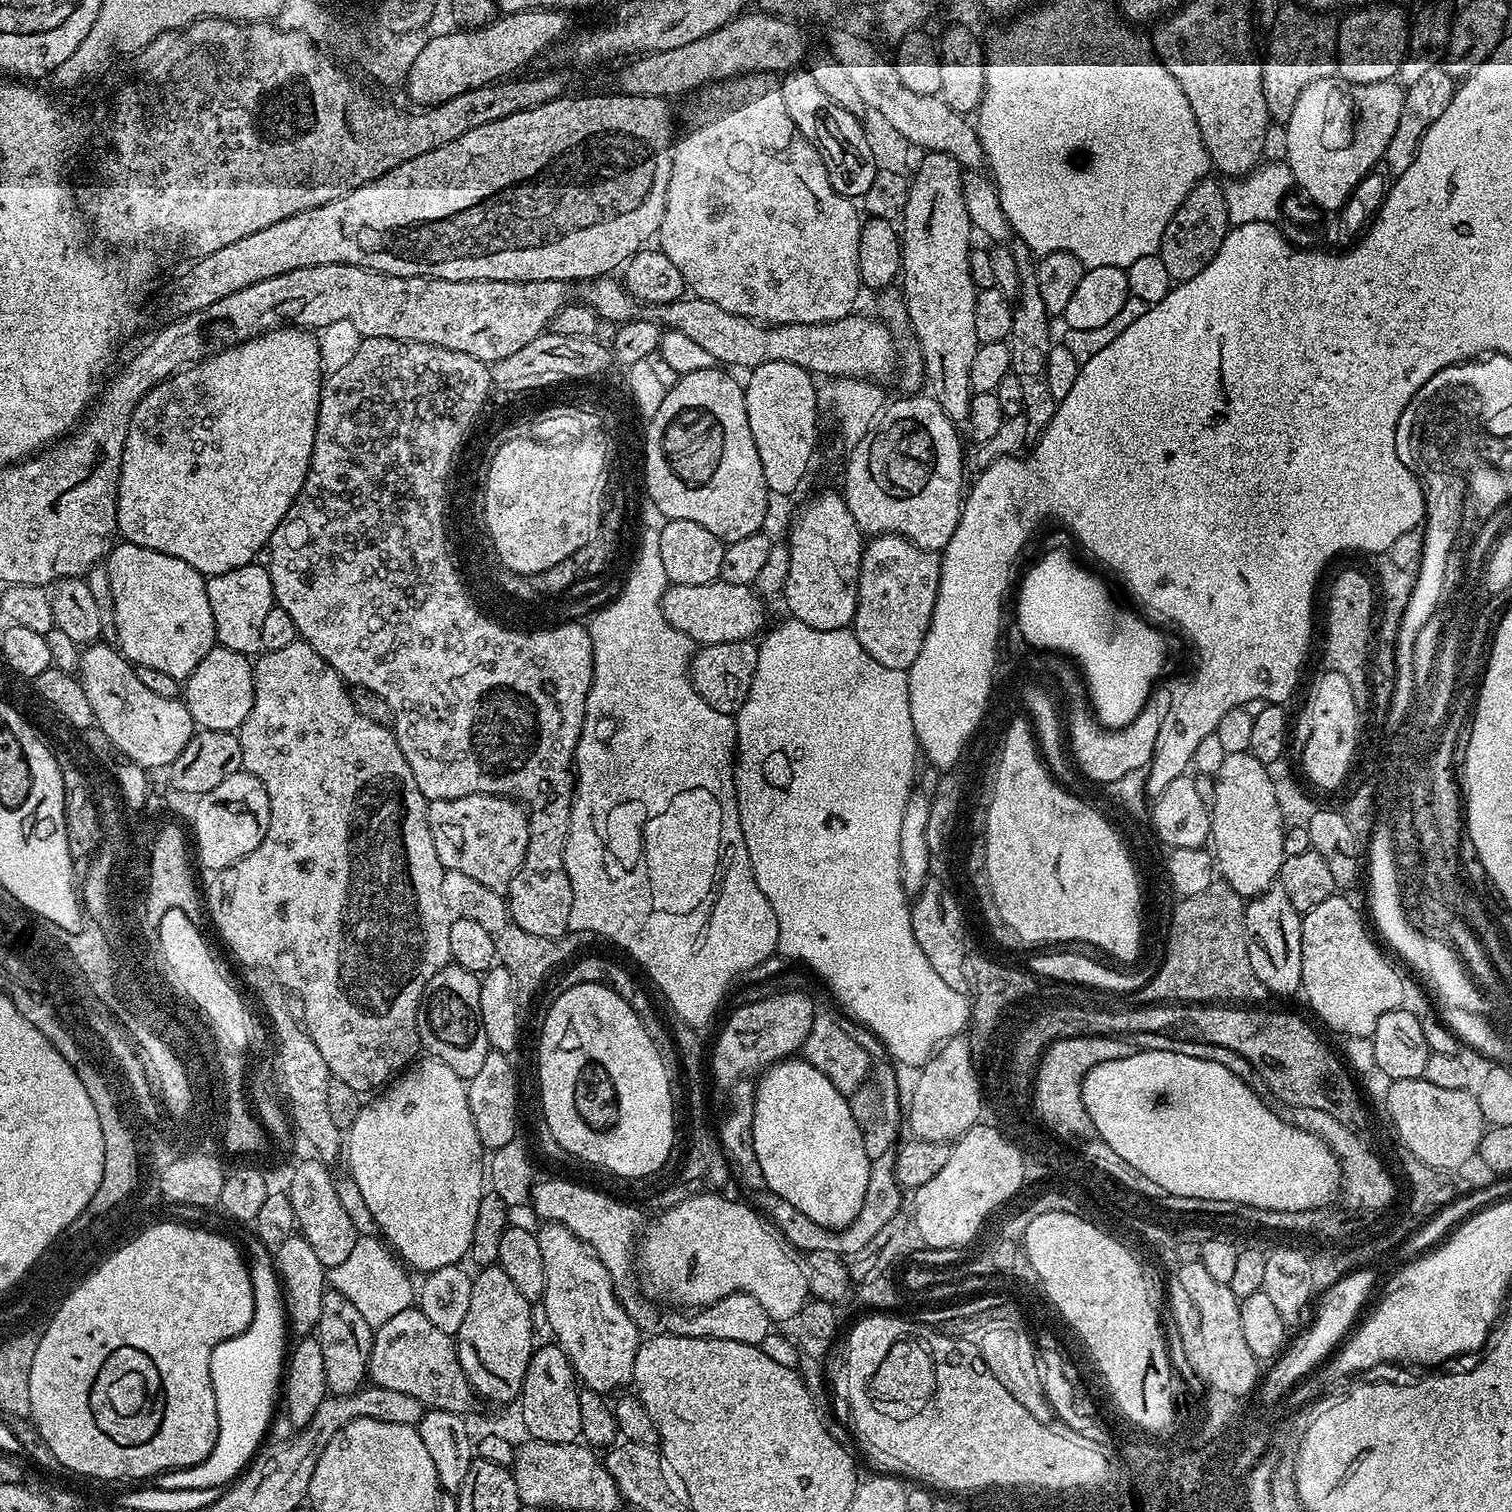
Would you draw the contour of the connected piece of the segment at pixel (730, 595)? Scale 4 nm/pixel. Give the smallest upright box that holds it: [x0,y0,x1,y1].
[660,579,765,646]

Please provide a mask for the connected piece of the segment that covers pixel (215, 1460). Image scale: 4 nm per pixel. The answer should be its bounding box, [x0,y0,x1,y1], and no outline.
[123,1338,274,1490]

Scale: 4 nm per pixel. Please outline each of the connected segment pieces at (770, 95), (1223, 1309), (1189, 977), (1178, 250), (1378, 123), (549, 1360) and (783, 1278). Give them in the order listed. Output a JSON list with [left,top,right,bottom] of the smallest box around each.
[[658,72,862,324],[1167,1262,1262,1392],[1138,882,1269,1006],[1158,178,1230,282],[1286,76,1406,210],[518,1342,580,1443],[638,1194,809,1322]]

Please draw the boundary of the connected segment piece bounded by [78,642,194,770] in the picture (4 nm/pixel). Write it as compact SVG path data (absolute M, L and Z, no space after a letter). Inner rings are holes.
M95 642L87 645L80 653L78 667L78 679L82 690L86 690L86 698L90 702L95 727L106 734L108 741L123 756L133 760L141 768L145 770L151 770L151 768L167 769L174 762L174 758L178 758L178 754L182 754L182 750L186 750L186 742L190 742L194 731L188 705L180 698L175 700L161 698L159 694L152 693L147 686L142 686L136 668L125 660L111 643L109 643L110 645L102 643Z

